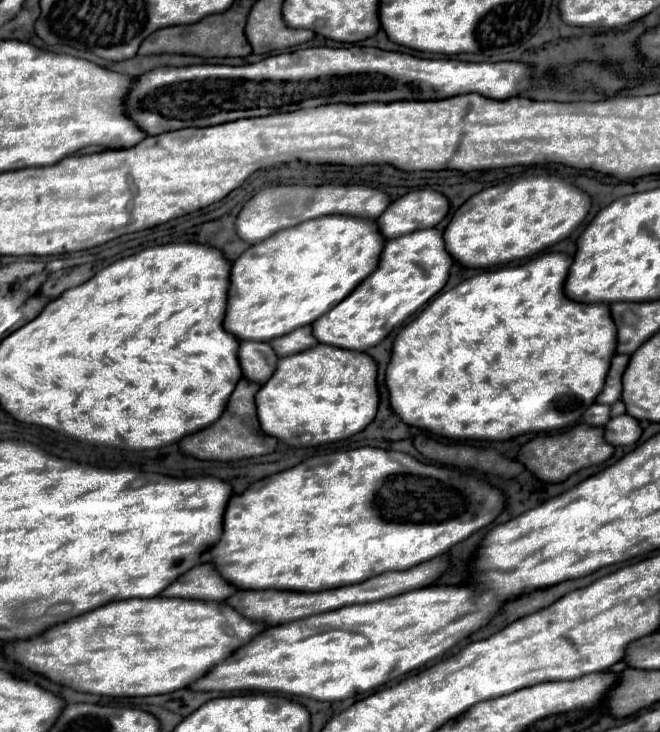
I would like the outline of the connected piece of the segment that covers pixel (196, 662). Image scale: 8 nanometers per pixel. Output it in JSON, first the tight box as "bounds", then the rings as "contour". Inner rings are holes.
{"bounds":[6,597,266,697],"contour":[[[152,597],[152,599],[124,599],[112,601],[80,619],[70,619],[60,627],[52,627],[28,643],[12,643],[6,653],[20,665],[64,683],[76,691],[108,695],[108,697],[146,697],[174,693],[190,687],[210,669],[224,663],[242,643],[252,641],[266,629],[264,621],[252,621],[240,615],[224,601],[198,601],[180,597]]]}

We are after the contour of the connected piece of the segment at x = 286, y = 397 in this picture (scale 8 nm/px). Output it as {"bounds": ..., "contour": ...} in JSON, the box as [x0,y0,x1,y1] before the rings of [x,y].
{"bounds":[256,343,378,447],"contour":[[[322,343],[282,357],[272,379],[256,395],[260,427],[292,447],[316,447],[348,439],[370,425],[378,413],[376,375],[378,365],[370,355]]]}

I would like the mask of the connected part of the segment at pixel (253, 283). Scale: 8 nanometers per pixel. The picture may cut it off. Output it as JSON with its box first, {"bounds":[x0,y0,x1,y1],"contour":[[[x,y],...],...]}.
{"bounds":[224,215,384,341],"contour":[[[324,215],[318,219],[304,221],[296,227],[284,229],[262,243],[246,249],[232,265],[230,291],[228,291],[228,309],[224,327],[240,341],[256,339],[270,341],[274,337],[286,335],[296,327],[314,323],[318,317],[336,307],[352,289],[356,289],[362,279],[376,271],[380,253],[384,249],[384,235],[372,219],[354,217],[354,215]]]}

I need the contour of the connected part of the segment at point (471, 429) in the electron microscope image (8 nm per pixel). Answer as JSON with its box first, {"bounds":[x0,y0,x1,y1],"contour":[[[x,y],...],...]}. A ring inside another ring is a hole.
{"bounds":[386,253,616,441],"contour":[[[540,253],[522,265],[506,265],[496,271],[486,271],[474,275],[454,289],[438,295],[432,303],[428,303],[414,321],[400,329],[394,339],[392,361],[386,371],[386,385],[390,391],[390,401],[398,417],[414,427],[428,429],[434,435],[442,435],[448,439],[478,439],[478,441],[504,441],[522,433],[544,433],[558,431],[578,423],[584,411],[596,401],[604,387],[604,379],[610,367],[610,361],[616,353],[616,325],[610,313],[610,305],[606,303],[578,303],[564,295],[564,281],[568,269],[572,265],[572,255],[568,253]]]}

